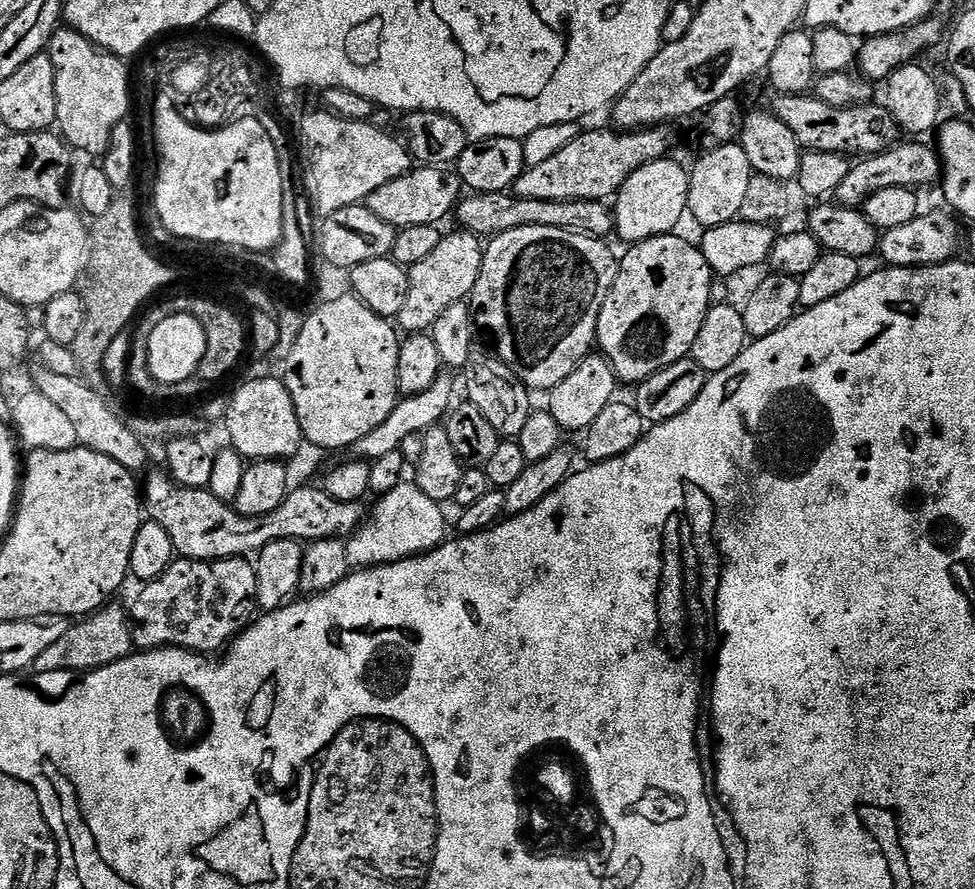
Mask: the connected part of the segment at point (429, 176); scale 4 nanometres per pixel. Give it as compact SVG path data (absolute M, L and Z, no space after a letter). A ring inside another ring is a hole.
M416 166L405 176L394 178L394 182L386 182L386 186L378 186L372 194L367 196L366 207L382 222L392 225L399 230L410 226L422 226L423 224L436 224L444 215L455 209L462 196L462 188L455 179L448 180L440 166Z

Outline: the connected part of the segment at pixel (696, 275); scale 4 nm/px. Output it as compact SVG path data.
M676 235L652 236L629 247L632 249L625 254L620 273L600 308L600 321L594 324L594 336L604 336L604 344L608 344L608 348L628 348L628 352L636 348L636 356L644 356L644 364L655 370L656 364L669 368L691 353L692 341L710 309L708 299L712 296L714 274L705 263L699 247L695 243L687 244Z

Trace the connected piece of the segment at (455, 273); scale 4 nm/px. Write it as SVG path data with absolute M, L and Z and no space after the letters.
M455 230L445 235L434 246L434 251L422 258L422 262L411 265L406 272L406 303L399 313L399 327L405 328L405 333L412 334L417 330L428 330L436 320L448 312L451 304L467 297L476 285L480 276L480 267L484 264L485 249L482 247L481 237L472 232Z

